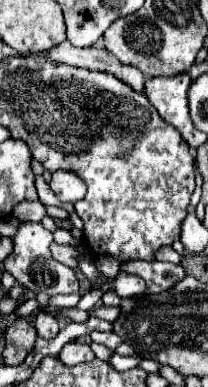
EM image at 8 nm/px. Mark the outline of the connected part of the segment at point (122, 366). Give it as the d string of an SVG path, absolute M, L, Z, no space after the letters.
M113 354L113 358L109 360L113 364L115 370L131 370L135 366L139 366L139 358L133 354L133 356L119 356L119 354Z

